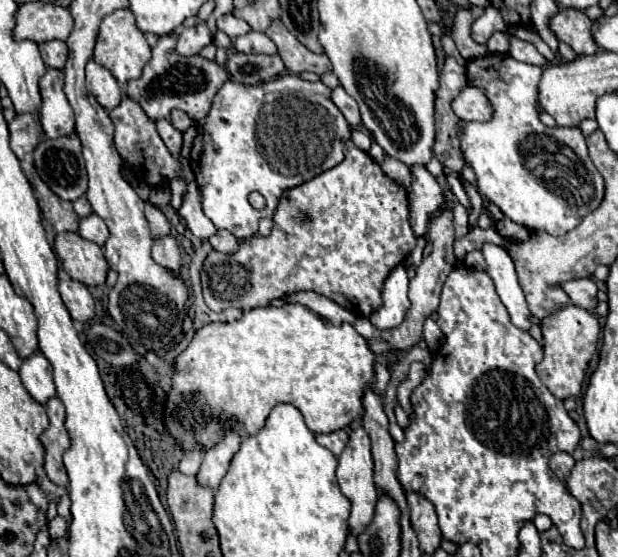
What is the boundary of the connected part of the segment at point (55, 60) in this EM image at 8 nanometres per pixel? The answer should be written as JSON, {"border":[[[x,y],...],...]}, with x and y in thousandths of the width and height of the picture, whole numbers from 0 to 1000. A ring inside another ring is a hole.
{"border":[[[105,74],[63,77],[63,92],[66,92],[66,102],[70,102],[70,113],[76,113],[79,120],[89,120],[89,124],[102,124],[102,117],[108,110]]]}

